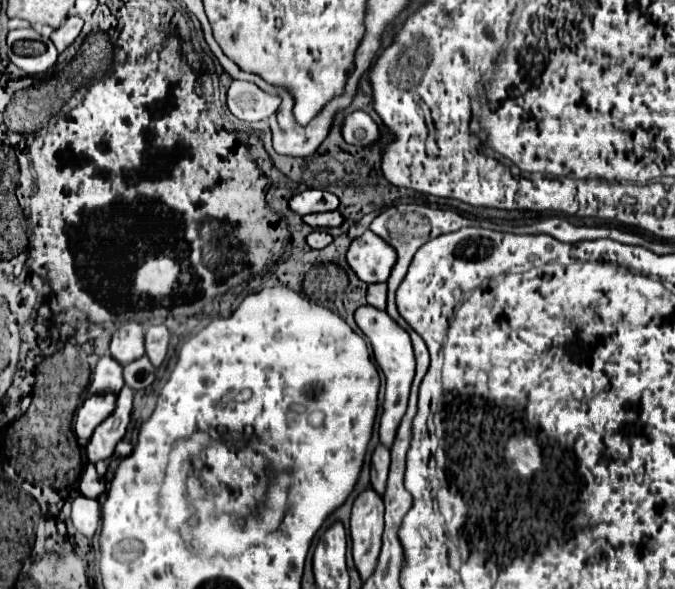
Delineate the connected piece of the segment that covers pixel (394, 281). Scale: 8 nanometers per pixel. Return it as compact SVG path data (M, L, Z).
M401 203L401 205L393 205L389 209L385 209L381 215L375 217L375 221L371 223L371 231L377 233L383 241L387 241L391 247L395 247L397 251L397 263L391 271L391 277L387 279L387 285L389 285L389 299L387 299L387 313L401 325L401 315L397 313L397 307L395 307L395 291L397 287L401 285L403 277L407 275L407 269L409 269L409 263L413 259L413 255L417 253L419 247L423 247L429 239L433 237L439 237L443 233L449 233L449 231L457 231L461 227L469 227L473 225L471 219L465 219L461 217L457 211L451 211L451 209L433 209L429 205L415 205L415 203Z

